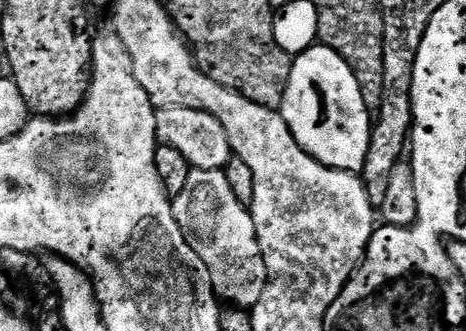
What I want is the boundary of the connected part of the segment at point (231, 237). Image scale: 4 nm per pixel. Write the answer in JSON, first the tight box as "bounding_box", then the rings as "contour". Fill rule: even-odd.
{"bounding_box":[172,169,266,308],"contour":[[[191,169],[184,192],[173,195],[172,201],[176,224],[180,224],[196,256],[204,260],[219,299],[226,301],[227,298],[238,306],[253,308],[266,287],[266,265],[256,236],[256,224],[247,203],[236,200],[226,171]]]}

